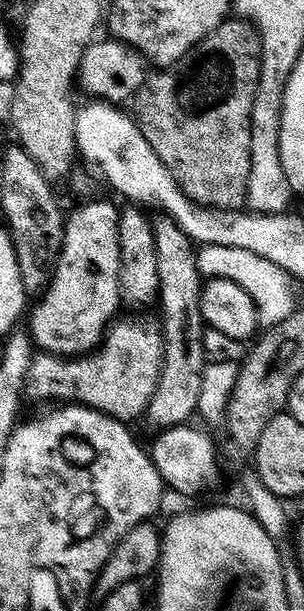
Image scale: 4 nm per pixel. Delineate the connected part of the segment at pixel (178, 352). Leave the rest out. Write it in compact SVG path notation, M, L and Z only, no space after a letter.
M160 217L153 222L154 241L158 249L158 277L160 278L160 294L158 308L164 318L162 334L164 336L164 360L162 373L158 377L158 389L154 389L154 397L150 397L150 405L146 414L147 422L152 422L156 429L178 427L189 422L193 414L197 414L202 393L202 372L206 366L204 359L204 331L206 324L200 312L200 289L202 276L196 267L197 248L182 229L170 218Z

